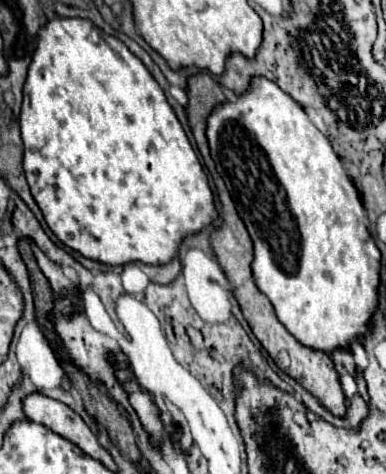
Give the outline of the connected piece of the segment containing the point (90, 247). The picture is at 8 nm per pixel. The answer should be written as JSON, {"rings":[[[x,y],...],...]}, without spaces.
{"rings":[[[55,18],[49,20],[39,30],[39,46],[33,54],[27,82],[23,88],[23,108],[21,108],[21,136],[25,144],[25,158],[23,168],[25,176],[29,176],[29,188],[31,194],[41,208],[45,222],[49,230],[71,250],[83,254],[89,260],[103,262],[107,266],[123,266],[127,262],[143,262],[149,266],[161,266],[169,264],[181,248],[181,242],[185,236],[199,234],[203,228],[207,228],[213,220],[217,220],[217,208],[215,198],[209,188],[207,174],[181,126],[177,120],[173,108],[169,106],[161,86],[155,82],[155,78],[149,74],[149,70],[143,66],[143,62],[129,52],[129,48],[119,42],[113,36],[107,36],[103,30],[99,30],[93,22],[81,20],[81,18]]]}

